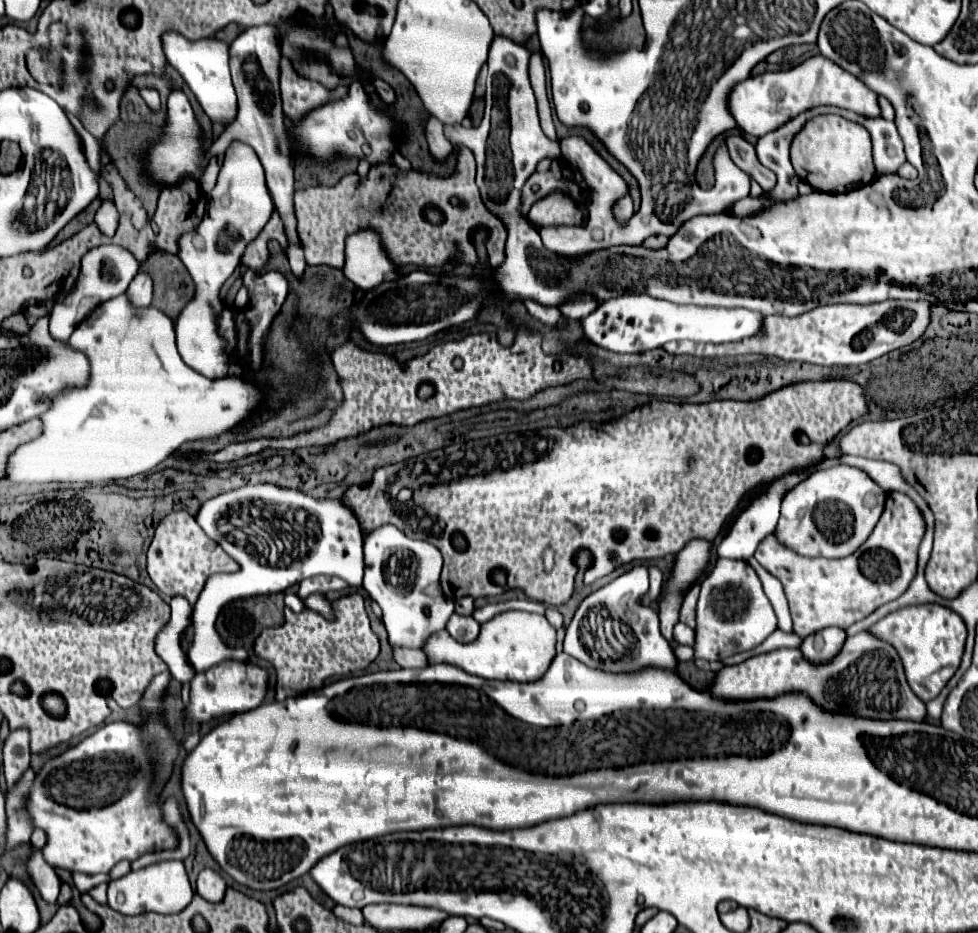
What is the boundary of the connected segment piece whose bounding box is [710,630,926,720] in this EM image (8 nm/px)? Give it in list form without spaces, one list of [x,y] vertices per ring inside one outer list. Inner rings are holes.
[[[868,630],[846,638],[842,652],[832,662],[814,666],[804,660],[798,648],[774,650],[754,656],[742,664],[722,668],[710,688],[714,696],[728,700],[776,698],[776,694],[780,696],[794,690],[808,692],[820,706],[832,712],[850,712],[882,720],[926,718],[926,704],[908,686],[898,652],[892,644],[876,638]]]

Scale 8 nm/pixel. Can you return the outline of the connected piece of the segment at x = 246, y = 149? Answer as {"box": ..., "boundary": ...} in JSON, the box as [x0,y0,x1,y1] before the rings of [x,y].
{"box":[176,140,274,378],"boundary":[[[232,140],[224,154],[216,186],[210,192],[206,216],[194,232],[188,232],[180,238],[178,252],[194,280],[194,298],[180,310],[176,318],[176,344],[182,360],[208,378],[222,378],[230,370],[226,342],[218,334],[216,318],[224,308],[220,300],[220,288],[240,264],[240,256],[246,244],[252,242],[270,220],[272,210],[274,202],[268,194],[258,156],[254,154],[252,146],[240,140]]]}

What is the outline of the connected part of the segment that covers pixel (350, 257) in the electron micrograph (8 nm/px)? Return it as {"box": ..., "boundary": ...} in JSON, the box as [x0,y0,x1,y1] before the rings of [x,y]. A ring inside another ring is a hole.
{"box":[342,230,396,290],"boundary":[[[372,230],[356,232],[346,240],[346,266],[342,272],[362,290],[370,290],[378,282],[396,278],[396,266],[386,258],[378,234]]]}

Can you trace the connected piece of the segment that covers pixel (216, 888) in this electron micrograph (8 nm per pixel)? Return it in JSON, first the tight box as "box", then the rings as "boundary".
{"box":[196,868,226,902],"boundary":[[[204,868],[196,880],[196,892],[208,902],[220,902],[226,892],[226,882],[218,872]]]}

